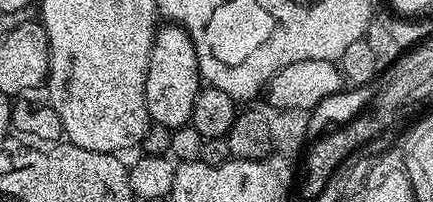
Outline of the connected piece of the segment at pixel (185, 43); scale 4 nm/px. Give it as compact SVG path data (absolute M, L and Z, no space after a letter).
M162 24L155 29L154 43L148 60L146 103L151 123L177 128L185 126L192 116L192 104L200 89L196 48L180 26Z

